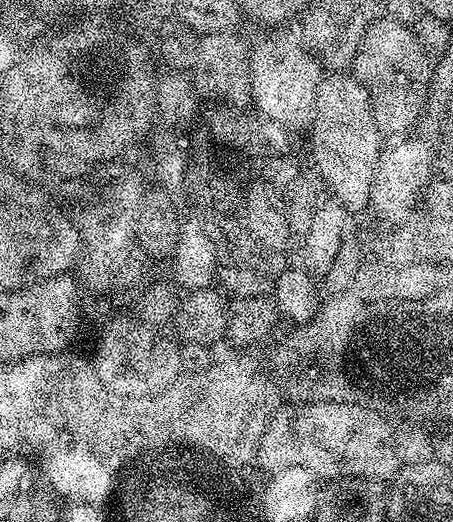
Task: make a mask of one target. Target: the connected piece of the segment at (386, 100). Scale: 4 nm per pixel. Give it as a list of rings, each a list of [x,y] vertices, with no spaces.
[[[386,18],[377,20],[365,34],[355,53],[353,77],[369,92],[373,120],[377,120],[380,135],[403,136],[415,121],[420,121],[423,107],[427,105],[427,85],[431,79],[432,59],[415,39],[410,25]]]

